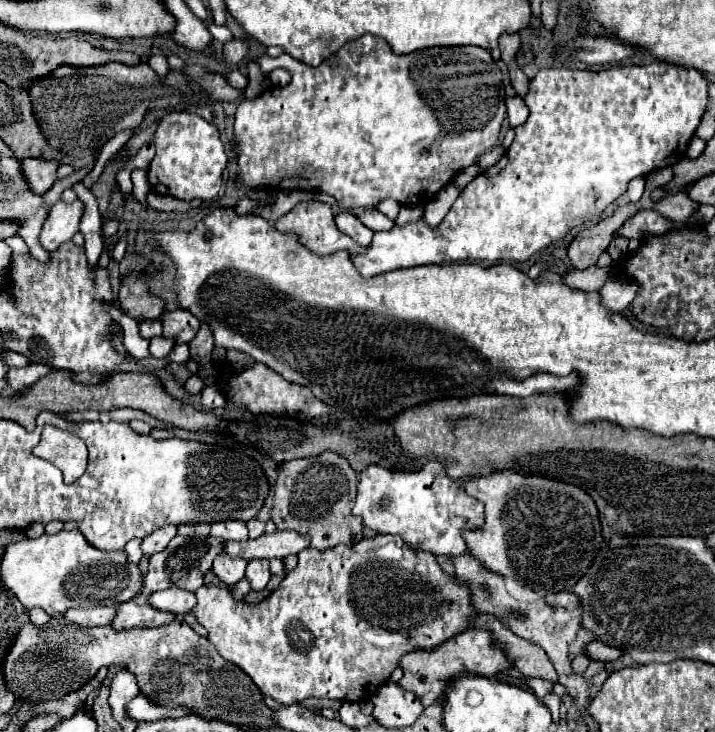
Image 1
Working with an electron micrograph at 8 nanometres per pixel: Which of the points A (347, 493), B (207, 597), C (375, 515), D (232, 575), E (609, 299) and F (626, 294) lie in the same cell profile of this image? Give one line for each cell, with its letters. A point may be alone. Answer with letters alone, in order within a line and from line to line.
A
B
C
D
E F

